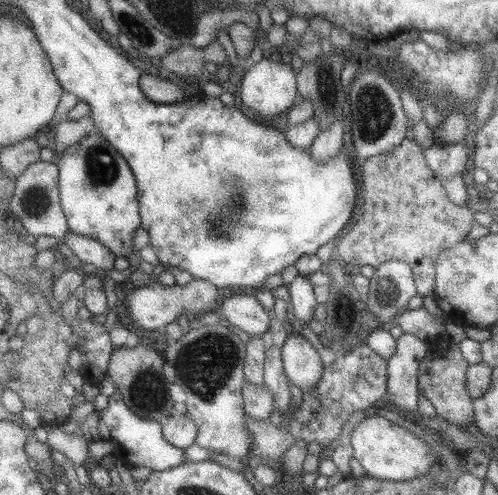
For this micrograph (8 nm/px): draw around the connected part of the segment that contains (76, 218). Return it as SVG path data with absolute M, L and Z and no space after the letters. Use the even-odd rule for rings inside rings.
M93 131L79 143L69 145L58 165L60 197L70 230L99 241L115 258L125 256L136 260L131 239L142 222L138 213L137 184L127 160L103 135Z

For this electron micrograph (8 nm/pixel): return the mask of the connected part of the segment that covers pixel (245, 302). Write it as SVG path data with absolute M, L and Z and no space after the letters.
M251 295L220 298L217 312L223 323L239 328L251 337L260 337L269 327L271 313L265 312L261 304Z

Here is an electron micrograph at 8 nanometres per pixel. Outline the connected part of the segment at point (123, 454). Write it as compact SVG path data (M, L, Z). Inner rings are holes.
M116 390L109 396L107 405L105 410L99 412L98 430L102 440L110 440L116 444L112 456L121 459L129 467L145 466L152 471L163 471L185 463L183 449L163 439L160 421L138 418L127 409Z

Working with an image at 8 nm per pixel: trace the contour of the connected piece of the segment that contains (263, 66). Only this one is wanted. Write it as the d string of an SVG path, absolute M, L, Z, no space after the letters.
M264 55L257 63L250 64L249 69L240 81L237 104L247 113L255 111L259 117L273 117L279 112L287 111L298 100L296 74L293 74L289 63L274 62Z

